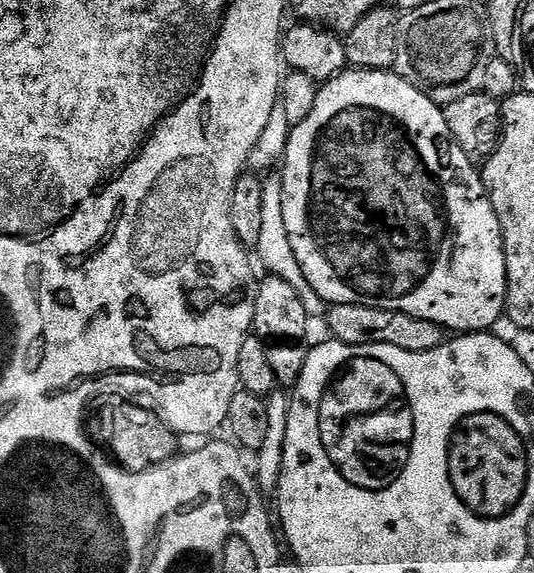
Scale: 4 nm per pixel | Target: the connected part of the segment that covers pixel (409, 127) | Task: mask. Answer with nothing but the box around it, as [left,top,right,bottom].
[280,69,506,333]

